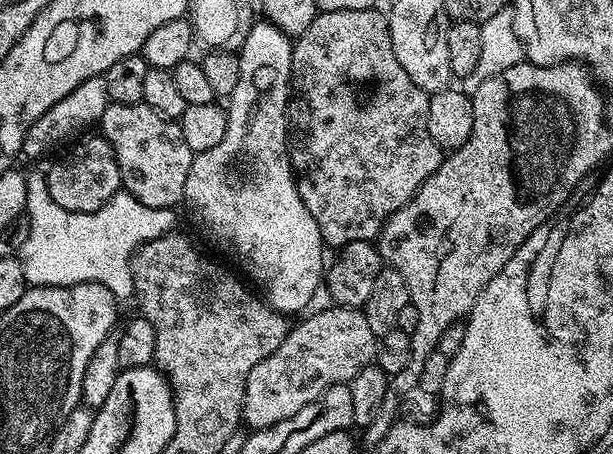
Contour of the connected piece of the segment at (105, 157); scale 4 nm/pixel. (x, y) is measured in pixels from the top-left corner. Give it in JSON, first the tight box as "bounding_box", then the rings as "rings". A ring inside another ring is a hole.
{"bounding_box":[46,134,123,212],"rings":[[[101,134],[84,135],[75,143],[66,149],[68,152],[51,169],[46,169],[47,189],[53,202],[57,202],[57,206],[65,210],[96,212],[101,210],[101,206],[105,206],[105,202],[109,202],[121,191],[123,182],[121,170],[117,166],[113,146],[109,146],[109,142]]]}

